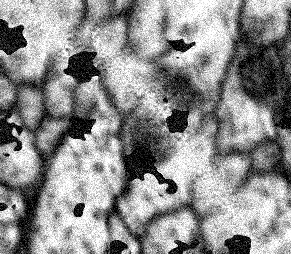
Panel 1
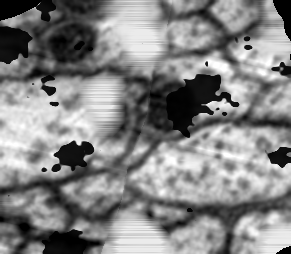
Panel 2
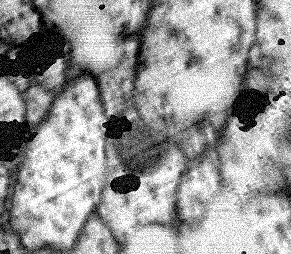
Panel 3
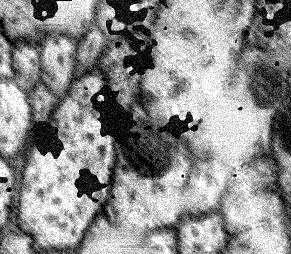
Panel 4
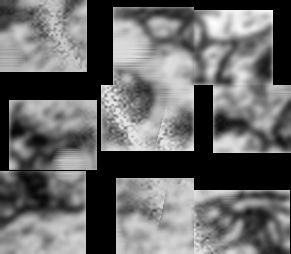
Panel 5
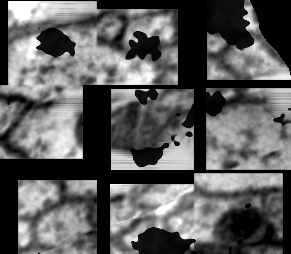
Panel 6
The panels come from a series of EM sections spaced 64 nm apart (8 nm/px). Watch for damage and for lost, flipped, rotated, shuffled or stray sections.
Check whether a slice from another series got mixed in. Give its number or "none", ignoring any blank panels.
5

